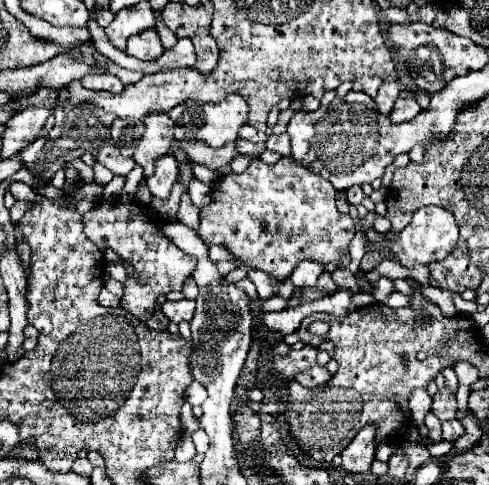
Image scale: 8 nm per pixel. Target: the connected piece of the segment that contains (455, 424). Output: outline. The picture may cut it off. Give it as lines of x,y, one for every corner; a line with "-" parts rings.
449,420
449,422
443,422
443,440
449,440
449,442
453,442
453,440
457,440
459,436
463,436
465,434
465,428
463,428
463,424
459,422
459,420

